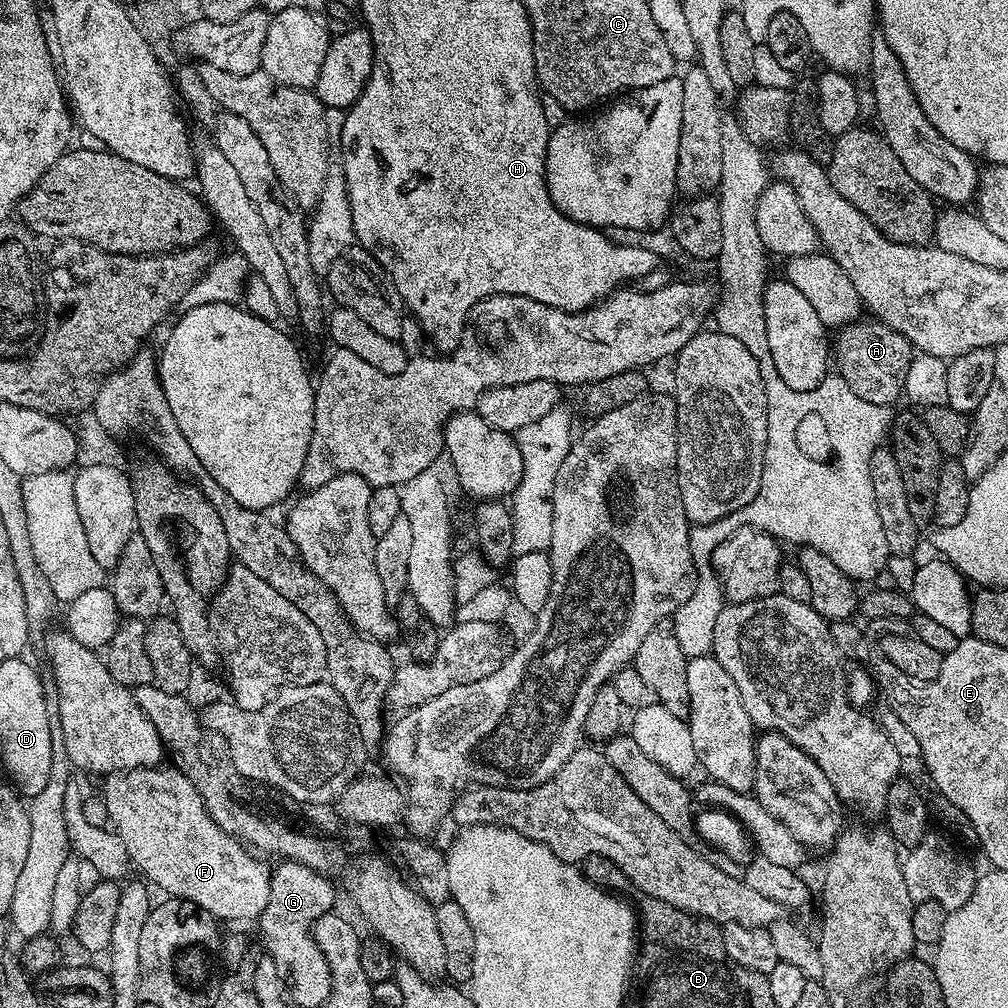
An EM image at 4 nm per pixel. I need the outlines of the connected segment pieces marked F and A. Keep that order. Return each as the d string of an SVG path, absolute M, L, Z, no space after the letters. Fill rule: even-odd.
M175 766L135 768L129 772L114 772L103 777L102 795L108 811L108 823L113 832L126 846L126 854L149 885L158 887L169 897L189 900L206 910L217 921L252 920L259 921L266 902L270 902L272 868L259 855L253 854L236 840L206 810L198 790Z
M861 318L839 329L834 340L834 364L838 374L858 394L858 398L866 398L866 402L892 406L896 399L904 396L906 370L910 370L910 362L914 349L910 341L898 334L890 326L886 326L875 318Z

